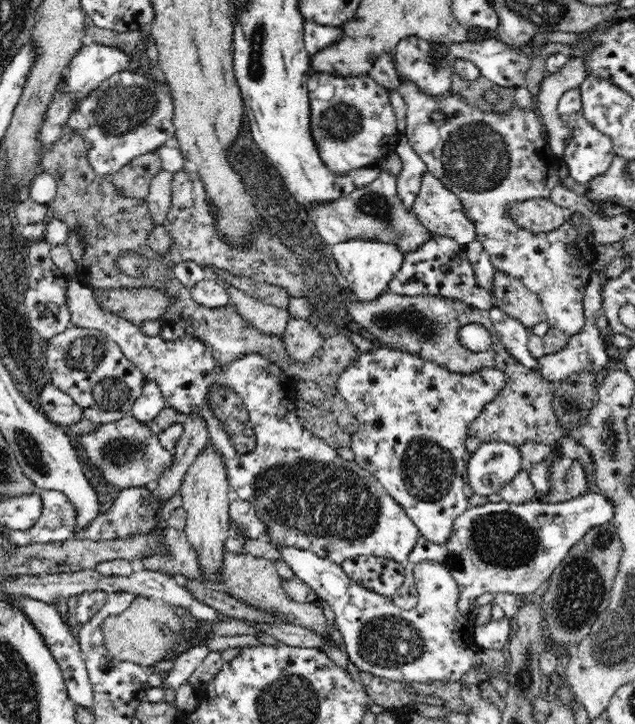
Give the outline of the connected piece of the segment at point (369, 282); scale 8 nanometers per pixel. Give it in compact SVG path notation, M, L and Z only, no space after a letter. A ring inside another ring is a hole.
M350 239L343 243L331 245L330 253L337 272L348 288L351 297L362 302L372 301L386 292L385 288L400 270L405 257L405 254L398 250L396 245L378 241L360 241L358 239Z

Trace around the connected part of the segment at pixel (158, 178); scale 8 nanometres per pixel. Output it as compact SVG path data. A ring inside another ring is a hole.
M160 171L150 182L148 196L145 201L148 205L148 212L153 217L153 223L157 226L164 225L168 217L168 210L171 205L171 192L173 174L168 171Z

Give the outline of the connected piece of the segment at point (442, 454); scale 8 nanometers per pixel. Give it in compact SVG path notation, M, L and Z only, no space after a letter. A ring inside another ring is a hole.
M378 347L362 350L343 374L338 376L336 387L360 426L351 434L350 447L355 461L372 473L372 476L388 491L410 520L418 527L419 534L438 545L449 541L455 518L466 509L469 496L464 492L468 451L464 446L468 438L468 426L482 408L506 386L506 374L488 369L471 375L452 374L436 362L422 360L398 349Z

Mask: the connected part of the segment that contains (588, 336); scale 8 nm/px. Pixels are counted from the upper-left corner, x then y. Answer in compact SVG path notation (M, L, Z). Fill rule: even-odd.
M595 271L590 274L590 282L586 285L585 293L583 296L583 309L585 312L585 325L582 330L576 334L576 336L569 337L568 344L564 346L562 350L555 352L554 354L546 354L542 358L538 358L539 368L536 370L540 374L540 377L554 385L560 386L562 382L568 376L574 374L574 372L582 372L586 370L592 374L596 374L599 371L606 371L609 369L611 363L608 355L606 355L606 349L604 349L604 341L602 341L602 335L600 335L600 329L596 325L596 316L604 311L602 308L602 293L600 280L606 278L600 278Z

